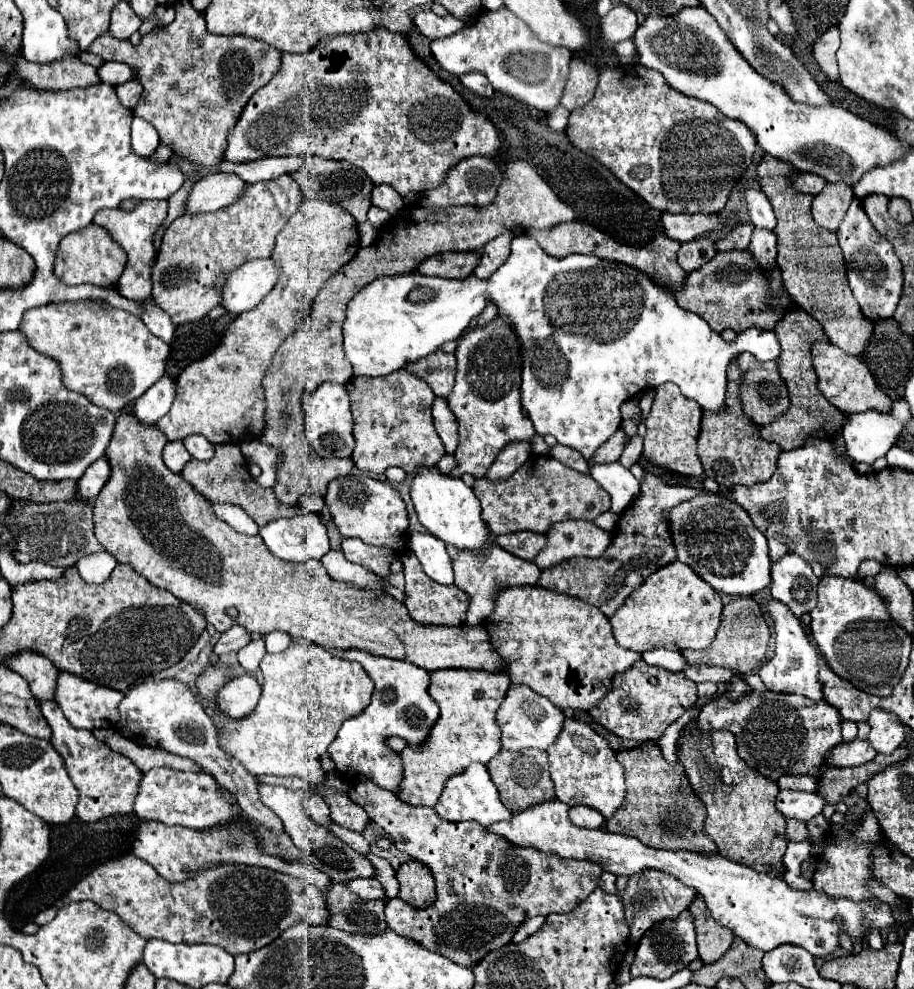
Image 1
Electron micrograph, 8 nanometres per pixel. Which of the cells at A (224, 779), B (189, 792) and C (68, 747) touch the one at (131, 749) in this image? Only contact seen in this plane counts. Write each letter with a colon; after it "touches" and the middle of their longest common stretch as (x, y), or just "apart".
A: touches (162, 749)
B: touches (174, 769)
C: touches (125, 756)

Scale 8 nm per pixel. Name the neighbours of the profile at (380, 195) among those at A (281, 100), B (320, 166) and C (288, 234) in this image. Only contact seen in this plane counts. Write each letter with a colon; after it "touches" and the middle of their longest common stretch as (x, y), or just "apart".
A: touches (392, 187)
B: touches (371, 197)
C: apart

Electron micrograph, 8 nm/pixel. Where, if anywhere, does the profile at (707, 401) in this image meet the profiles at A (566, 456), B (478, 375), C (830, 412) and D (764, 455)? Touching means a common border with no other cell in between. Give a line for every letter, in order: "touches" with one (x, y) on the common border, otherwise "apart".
A: touches (574, 449)
B: touches (520, 353)
C: touches (778, 344)
D: touches (725, 389)

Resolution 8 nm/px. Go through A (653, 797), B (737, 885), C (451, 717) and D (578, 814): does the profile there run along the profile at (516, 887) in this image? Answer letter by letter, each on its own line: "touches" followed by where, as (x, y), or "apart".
A: apart
B: touches (542, 851)
C: touches (412, 805)
D: apart

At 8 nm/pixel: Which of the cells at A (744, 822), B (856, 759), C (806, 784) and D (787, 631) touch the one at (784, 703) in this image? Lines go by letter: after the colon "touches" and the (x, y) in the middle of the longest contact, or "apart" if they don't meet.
A: touches (736, 751)
B: touches (829, 751)
C: touches (797, 774)
D: touches (786, 692)

